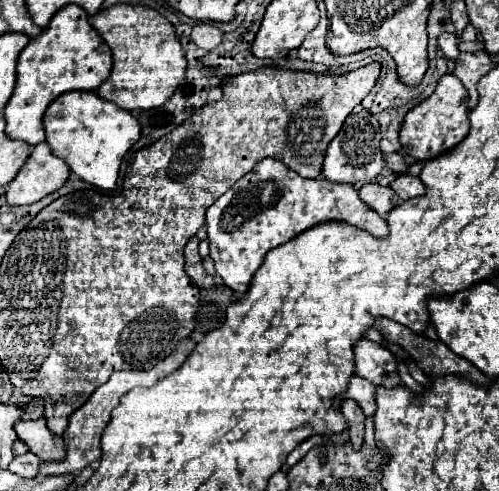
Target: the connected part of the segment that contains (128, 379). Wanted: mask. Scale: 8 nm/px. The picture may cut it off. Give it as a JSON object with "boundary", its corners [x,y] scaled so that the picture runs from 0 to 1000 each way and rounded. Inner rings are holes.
{"boundary":[[[373,686],[365,690],[365,699],[341,719],[341,727],[333,727],[325,739],[317,739],[309,752],[301,756],[232,756],[220,764],[220,772],[200,784],[184,804],[180,813],[140,845],[140,862],[136,862],[136,874],[128,878],[128,894],[132,894],[132,931],[124,939],[92,939],[92,943],[80,943],[80,967],[136,967],[136,963],[148,963],[148,959],[164,959],[168,951],[176,951],[180,943],[196,939],[200,927],[204,927],[204,910],[200,910],[200,894],[204,894],[204,878],[208,870],[220,862],[220,841],[224,833],[236,825],[240,809],[261,796],[265,788],[273,784],[285,784],[285,788],[301,788],[309,784],[317,772],[341,764],[345,756],[353,756],[369,735],[373,727],[381,723],[381,715],[389,711],[389,690]]]}

